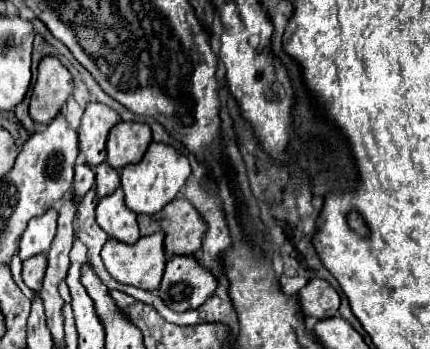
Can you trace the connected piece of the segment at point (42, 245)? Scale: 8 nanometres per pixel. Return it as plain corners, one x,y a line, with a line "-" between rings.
52,208
52,210
46,210
46,214
36,216
28,222
28,228
20,240
22,260
36,254
46,254
50,250
52,238
56,234
56,218
58,218
58,212

